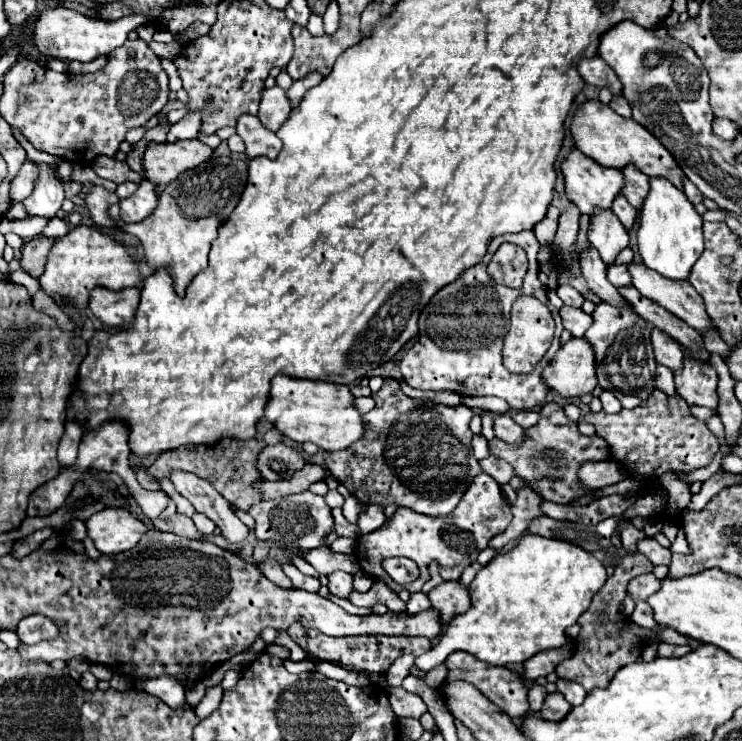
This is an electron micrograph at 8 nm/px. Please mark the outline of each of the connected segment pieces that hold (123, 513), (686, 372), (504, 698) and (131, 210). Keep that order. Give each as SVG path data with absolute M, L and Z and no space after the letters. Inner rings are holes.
M104 508L86 520L88 536L102 554L118 554L134 548L148 526L126 508Z
M684 358L684 364L682 364L680 372L674 372L674 378L676 378L676 392L688 404L708 406L708 408L716 410L718 376L712 366L700 364L694 358Z
M454 652L452 656L448 656L446 666L448 666L448 680L464 680L464 682L474 684L490 702L494 702L508 716L520 718L520 716L524 716L530 710L528 708L528 698L526 698L528 688L524 686L520 676L512 674L508 668L496 668L496 666L484 664L482 660L476 660L468 652Z
M142 180L138 190L130 198L120 200L120 216L128 224L140 222L156 210L156 204L158 204L158 196L156 196L154 184L148 180Z

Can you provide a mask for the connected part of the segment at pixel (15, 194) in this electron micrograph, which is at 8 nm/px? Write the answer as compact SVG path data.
M26 158L18 174L16 174L16 178L12 180L12 188L10 188L12 201L23 202L30 196L38 174L40 174L40 168L36 168L36 162Z

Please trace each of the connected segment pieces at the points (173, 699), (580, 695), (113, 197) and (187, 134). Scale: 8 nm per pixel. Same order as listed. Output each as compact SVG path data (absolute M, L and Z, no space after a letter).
M158 676L154 680L146 680L142 688L144 688L144 692L166 702L172 710L180 710L186 706L186 690L172 676Z
M558 678L558 680L556 680L556 688L564 694L564 698L566 698L572 706L582 704L582 700L586 698L586 690L582 688L582 684L576 684L576 682L570 682L570 680L564 680L564 678Z
M92 186L92 190L86 194L84 202L86 202L86 208L90 212L90 218L98 226L114 226L114 222L106 214L106 208L110 204L119 203L119 198L115 192L108 192L102 186Z
M188 112L182 120L172 124L172 128L168 130L168 142L176 142L182 138L196 138L200 124L202 124L200 112Z

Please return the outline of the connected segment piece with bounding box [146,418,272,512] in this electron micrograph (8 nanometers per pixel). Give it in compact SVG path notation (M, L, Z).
M262 418L258 422L258 432L252 440L248 442L236 442L236 440L220 440L214 446L198 446L198 448L176 448L176 452L164 452L160 454L154 464L150 464L146 468L146 472L156 478L156 480L164 480L170 478L170 474L174 470L184 470L184 472L192 472L204 480L208 480L234 508L248 512L248 508L252 504L256 504L258 500L262 500L260 490L256 488L260 484L260 480L264 480L256 468L256 456L260 454L260 450L264 450L266 442L264 442L264 434L272 428L272 424Z

